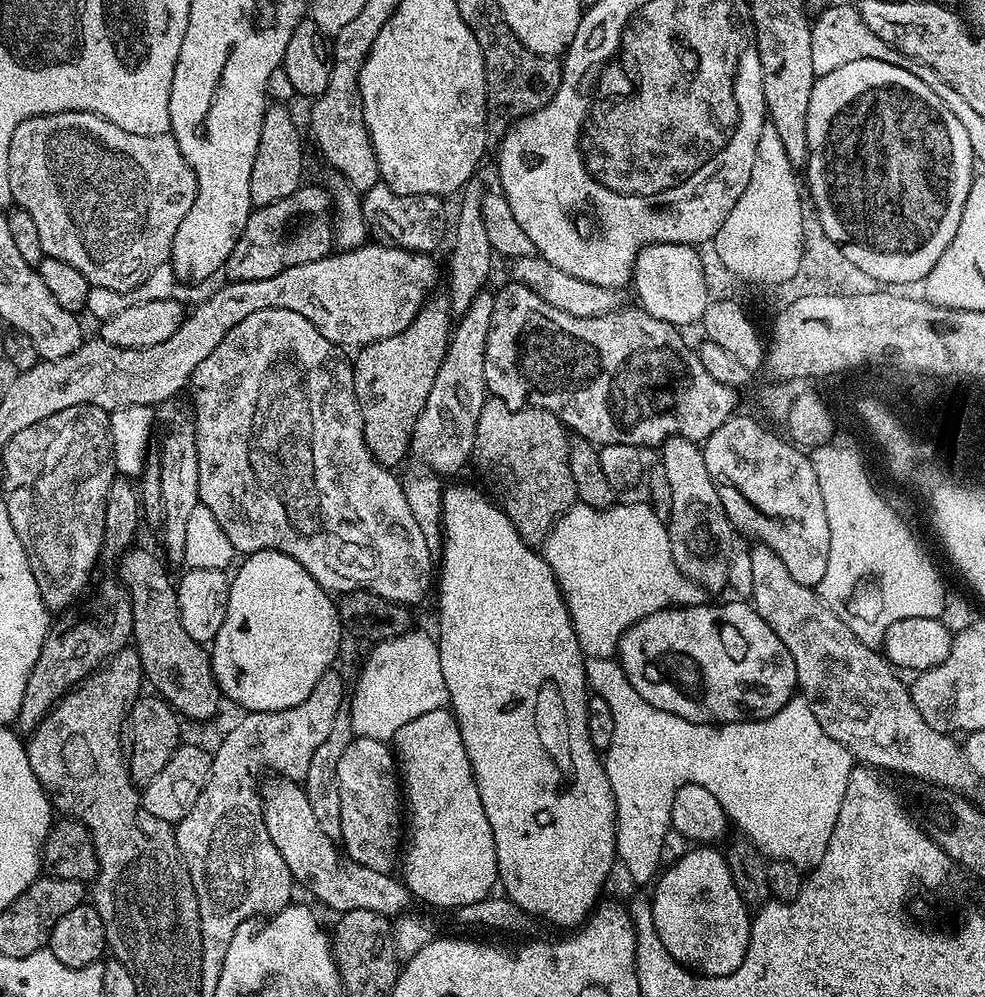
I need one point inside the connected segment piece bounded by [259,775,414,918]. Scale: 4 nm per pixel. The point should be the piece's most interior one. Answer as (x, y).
(340, 883)

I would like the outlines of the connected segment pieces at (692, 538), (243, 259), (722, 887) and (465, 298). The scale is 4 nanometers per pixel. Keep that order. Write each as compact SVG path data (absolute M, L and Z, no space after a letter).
M671 436L664 441L659 452L658 462L666 470L666 482L670 482L670 502L672 505L666 521L668 537L670 538L670 554L678 566L678 570L682 570L684 577L695 582L699 588L703 588L705 593L725 591L728 588L728 558L730 555L728 543L732 540L734 529L724 509L720 489L716 487L706 470L701 445L697 441L687 440L681 436Z
M302 186L290 194L290 198L282 198L282 202L270 202L270 206L253 207L250 218L238 238L234 242L234 250L230 250L230 258L226 258L222 272L229 281L258 282L258 278L274 278L274 274L282 274L282 270L290 270L290 266L302 266L306 262L318 262L329 255L334 248L334 213L332 197L320 188Z
M692 846L688 853L667 865L655 881L656 889L650 895L654 930L662 938L662 946L685 968L702 976L725 976L746 958L748 939L752 933L749 905L738 894L730 866L724 852L716 846Z
M473 178L464 185L460 200L460 213L456 216L456 229L451 229L452 249L448 252L448 288L450 307L453 313L459 314L468 309L468 303L485 287L488 275L492 272L494 253L490 246L490 238L486 238L486 225L482 223L480 199L485 189L480 188L479 179Z

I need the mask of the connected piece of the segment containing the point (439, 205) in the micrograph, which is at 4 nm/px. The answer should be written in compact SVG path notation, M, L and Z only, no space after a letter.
M382 182L375 184L369 192L363 193L363 203L366 205L364 210L364 221L373 233L376 232L381 241L387 242L393 248L404 248L408 252L422 252L425 254L435 253L435 248L439 246L440 239L445 239L446 228L444 232L444 203L445 201L438 196L430 194L422 194L421 196L399 196L394 194L394 190L390 190L390 186L386 186Z

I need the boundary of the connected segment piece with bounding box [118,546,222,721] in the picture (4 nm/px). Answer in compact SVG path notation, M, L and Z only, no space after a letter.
M133 546L119 557L118 580L127 588L132 603L132 640L140 656L142 676L185 721L208 720L222 705L222 693L216 685L216 675L212 673L212 657L205 645L194 642L194 638L186 634L182 614L178 614L178 594L173 577L168 577L165 561L157 556Z

